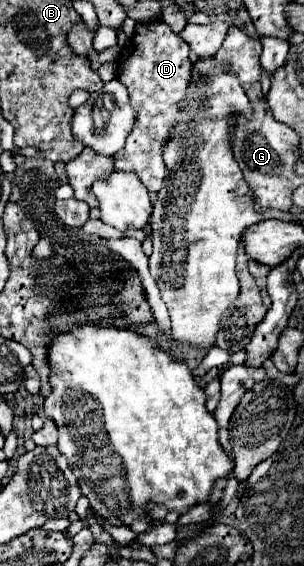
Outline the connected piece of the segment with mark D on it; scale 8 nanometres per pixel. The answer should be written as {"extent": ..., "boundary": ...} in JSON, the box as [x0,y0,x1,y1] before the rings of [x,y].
{"extent":[115,21,191,191],"boundary":[[[165,21],[137,23],[137,33],[129,45],[133,49],[123,49],[117,61],[117,79],[127,87],[137,119],[123,151],[115,155],[115,169],[135,171],[149,191],[159,191],[163,187],[161,181],[165,179],[167,169],[163,163],[163,147],[171,139],[171,127],[181,121],[183,99],[191,79],[189,45],[175,35]]]}

